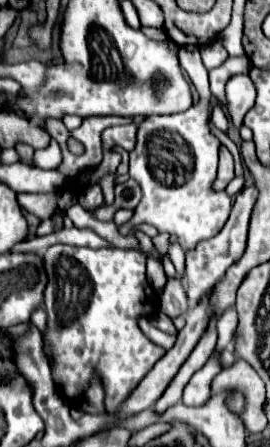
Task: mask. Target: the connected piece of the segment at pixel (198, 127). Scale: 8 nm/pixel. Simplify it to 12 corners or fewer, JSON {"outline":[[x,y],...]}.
{"outline":[[200,47],[180,66],[201,100],[147,116],[129,152],[137,224],[183,250],[215,236],[231,196],[213,192],[221,142]]}

